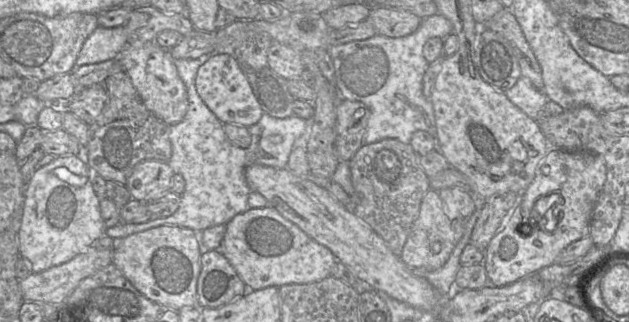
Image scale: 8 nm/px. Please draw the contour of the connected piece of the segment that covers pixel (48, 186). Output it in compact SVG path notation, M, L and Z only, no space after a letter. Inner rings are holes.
M83 152L80 155L62 155L56 157L49 164L37 168L28 181L25 187L25 197L24 197L24 209L21 220L20 229L18 232L18 247L19 255L24 259L27 259L31 263L31 272L38 273L45 271L53 266L58 266L60 264L66 263L74 258L77 254L85 250L91 245L95 245L95 241L100 238L106 232L106 226L103 222L100 212L100 201L94 192L92 183L90 181L90 168L86 164L83 156Z

